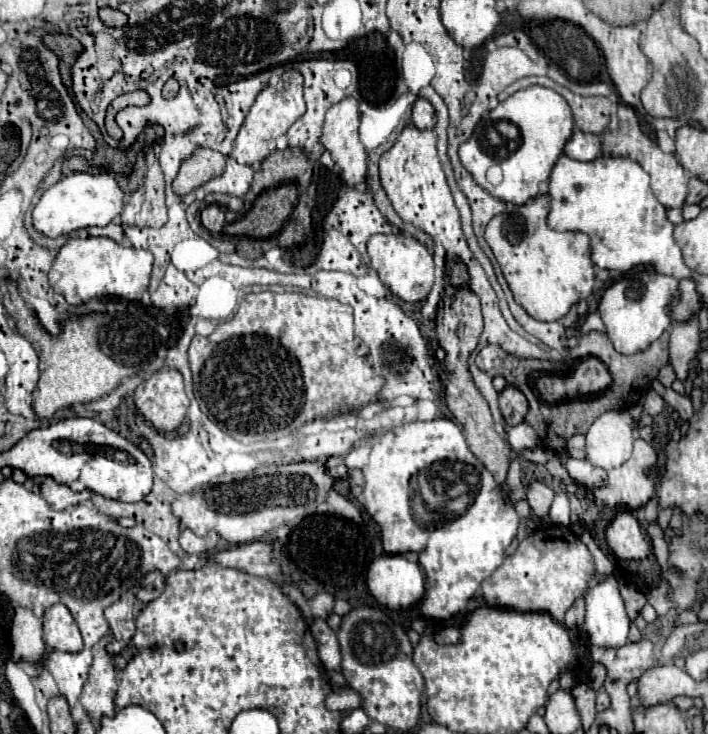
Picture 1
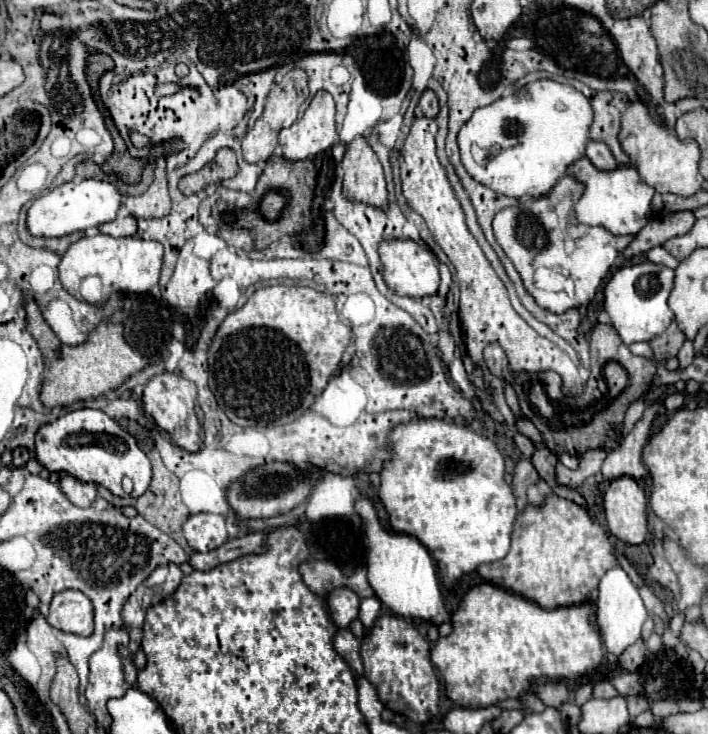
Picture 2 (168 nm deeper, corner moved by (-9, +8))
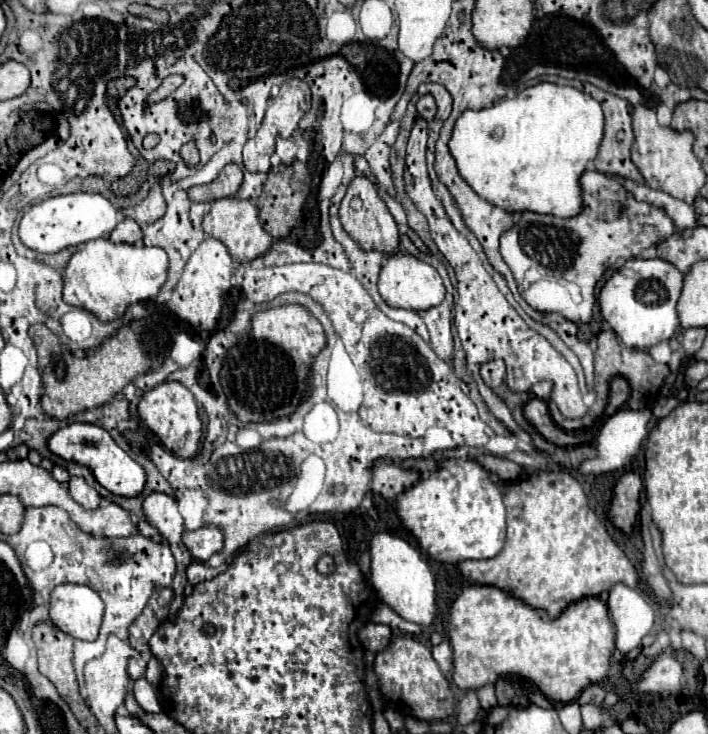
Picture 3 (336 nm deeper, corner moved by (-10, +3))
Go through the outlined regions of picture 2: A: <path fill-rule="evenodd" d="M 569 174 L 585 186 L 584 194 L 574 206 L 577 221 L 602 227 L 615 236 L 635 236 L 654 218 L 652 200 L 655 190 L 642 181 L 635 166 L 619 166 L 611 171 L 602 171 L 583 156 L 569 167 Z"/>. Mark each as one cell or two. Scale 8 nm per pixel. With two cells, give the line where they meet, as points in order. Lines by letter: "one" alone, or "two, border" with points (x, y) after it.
A: one

